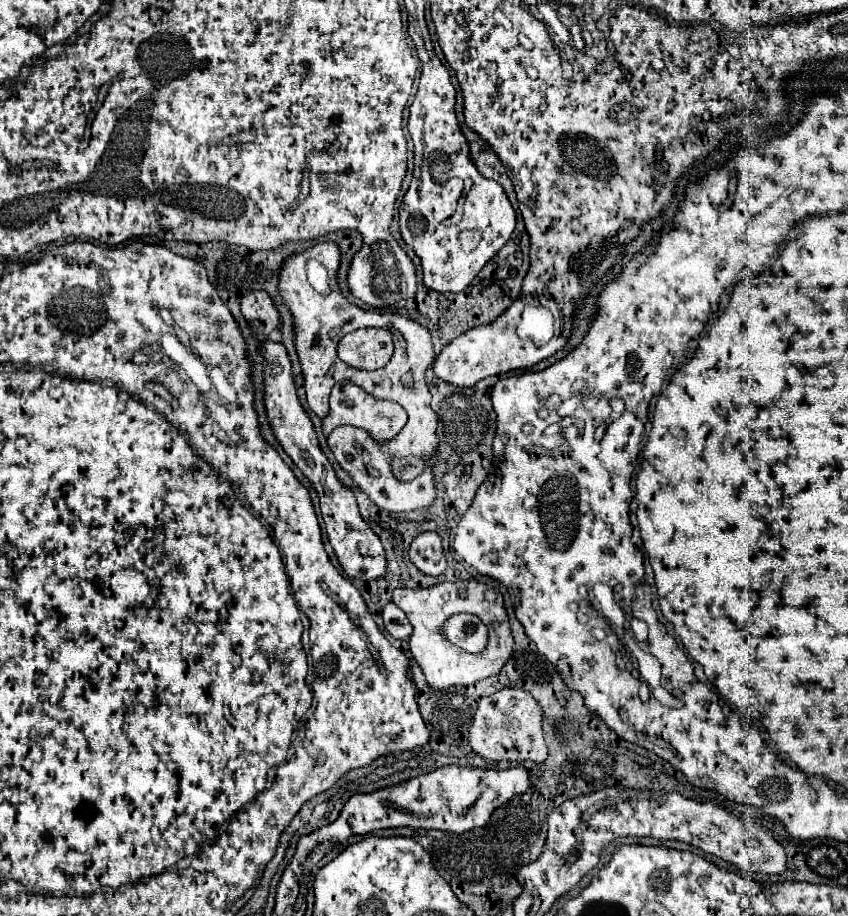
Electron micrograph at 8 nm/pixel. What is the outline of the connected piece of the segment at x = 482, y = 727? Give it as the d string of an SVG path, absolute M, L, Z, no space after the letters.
M503 688L487 700L479 702L469 732L469 744L479 756L491 762L543 762L547 758L547 744L543 738L543 708L527 690Z

